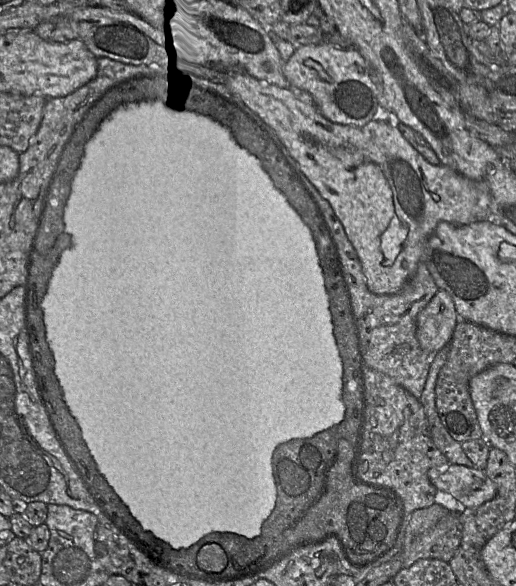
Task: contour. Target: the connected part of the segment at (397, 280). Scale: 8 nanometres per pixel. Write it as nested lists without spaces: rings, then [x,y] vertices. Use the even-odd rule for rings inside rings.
[[[225,69],[226,84],[230,90],[244,102],[247,108],[259,116],[270,126],[281,142],[285,145],[292,158],[297,162],[300,170],[315,186],[324,199],[326,199],[340,220],[345,233],[354,246],[360,259],[362,270],[366,278],[369,290],[377,295],[390,295],[398,293],[415,273],[420,261],[424,260],[426,243],[439,222],[445,221],[452,224],[466,225],[478,221],[495,221],[490,213],[490,193],[486,183],[473,181],[461,175],[446,165],[434,165],[429,163],[419,154],[410,143],[402,136],[397,127],[393,127],[385,121],[371,120],[365,125],[354,126],[331,122],[325,118],[316,107],[312,97],[305,91],[292,87],[279,87],[271,83],[263,82],[238,69]]]

